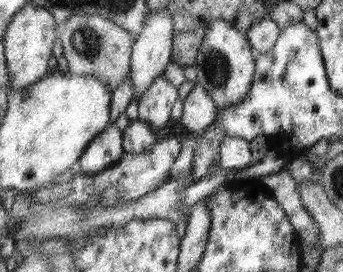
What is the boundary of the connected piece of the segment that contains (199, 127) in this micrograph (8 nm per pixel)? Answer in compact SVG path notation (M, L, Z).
M197 83L183 101L180 123L190 133L205 133L218 119L218 107L212 95Z

